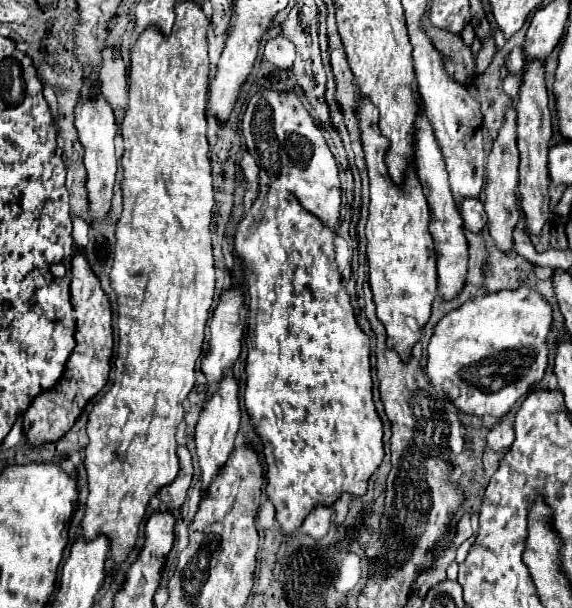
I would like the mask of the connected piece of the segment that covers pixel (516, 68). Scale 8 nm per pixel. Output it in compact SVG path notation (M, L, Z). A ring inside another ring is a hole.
M517 46L517 48L513 48L513 50L509 52L509 56L507 56L507 60L505 60L505 66L509 68L511 74L521 74L521 70L523 70L523 66L525 66L521 46Z

